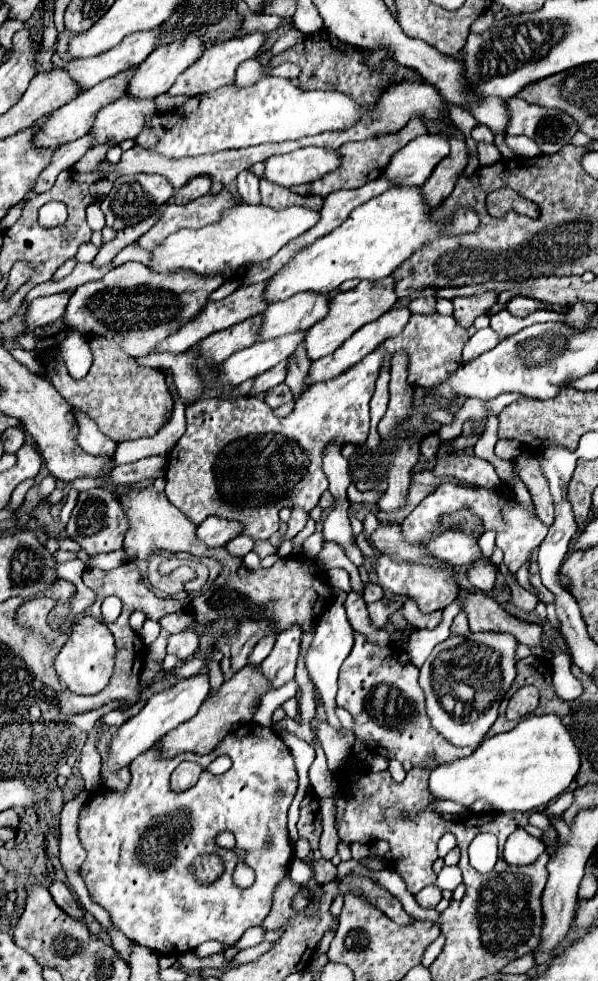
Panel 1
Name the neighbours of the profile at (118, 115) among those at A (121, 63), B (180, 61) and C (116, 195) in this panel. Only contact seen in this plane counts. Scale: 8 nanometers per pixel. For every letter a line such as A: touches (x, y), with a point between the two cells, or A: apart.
A: apart
B: touches (139, 97)
C: apart

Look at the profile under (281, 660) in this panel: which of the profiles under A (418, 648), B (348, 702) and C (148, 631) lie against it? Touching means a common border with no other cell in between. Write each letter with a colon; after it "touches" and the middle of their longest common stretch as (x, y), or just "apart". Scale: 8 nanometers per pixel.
A: apart
B: apart
C: apart

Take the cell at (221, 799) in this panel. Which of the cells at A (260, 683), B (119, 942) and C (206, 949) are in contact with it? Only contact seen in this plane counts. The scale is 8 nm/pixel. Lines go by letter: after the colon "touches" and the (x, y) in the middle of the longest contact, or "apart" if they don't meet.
A: touches (200, 753)
B: touches (123, 934)
C: touches (211, 940)

